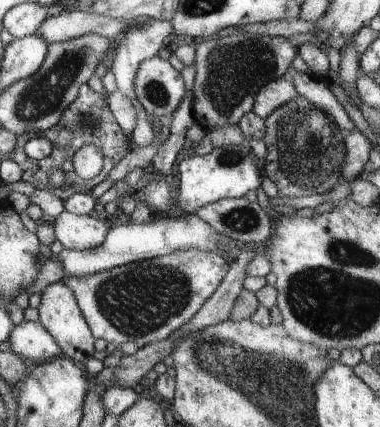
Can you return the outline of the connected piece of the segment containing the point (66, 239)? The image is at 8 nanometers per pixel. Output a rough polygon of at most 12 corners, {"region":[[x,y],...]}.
{"region":[[90,215],[53,218],[63,248],[84,251],[105,242],[107,226]]}

